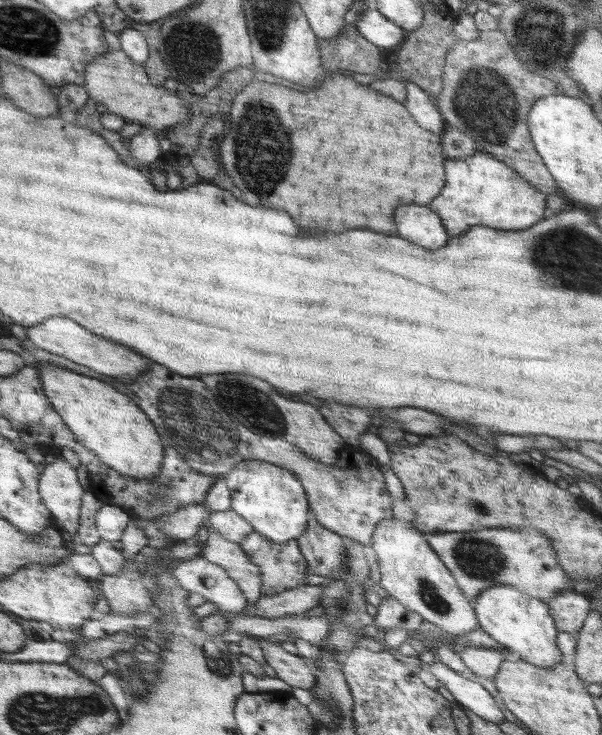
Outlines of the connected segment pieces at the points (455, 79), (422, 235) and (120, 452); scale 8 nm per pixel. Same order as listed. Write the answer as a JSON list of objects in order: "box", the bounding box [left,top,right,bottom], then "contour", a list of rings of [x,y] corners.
[{"box":[436,30,557,195],"contour":[[[501,30],[481,31],[476,40],[457,39],[457,43],[448,52],[443,66],[442,90],[436,97],[436,106],[445,117],[445,122],[450,122],[454,129],[468,134],[473,140],[477,152],[490,154],[492,158],[502,161],[512,167],[540,192],[550,195],[557,190],[557,182],[547,169],[545,162],[536,152],[529,128],[526,126],[526,114],[532,108],[533,102],[538,98],[556,95],[557,86],[547,78],[534,76],[532,72],[516,58],[514,49],[504,38]]]},{"box":[394,206,450,250],"contour":[[[398,206],[394,212],[396,234],[428,250],[446,246],[450,240],[442,219],[426,206]]]},{"box":[40,363,164,478],"contour":[[[42,363],[40,366],[40,383],[42,383],[44,395],[52,403],[53,409],[61,416],[66,427],[72,431],[76,441],[92,450],[104,464],[117,473],[129,477],[148,478],[159,473],[164,444],[154,429],[150,417],[126,397],[126,394],[118,392],[112,385],[100,378],[88,378],[68,368],[61,368],[50,363]]]}]

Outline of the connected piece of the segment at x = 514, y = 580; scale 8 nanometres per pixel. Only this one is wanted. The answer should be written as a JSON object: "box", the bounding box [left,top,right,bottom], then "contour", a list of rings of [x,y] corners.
{"box":[426,528,573,602],"contour":[[[486,528],[464,532],[432,532],[426,537],[432,550],[451,570],[464,596],[472,601],[485,588],[508,585],[545,602],[572,588],[573,581],[556,566],[556,553],[543,532],[535,528]]]}

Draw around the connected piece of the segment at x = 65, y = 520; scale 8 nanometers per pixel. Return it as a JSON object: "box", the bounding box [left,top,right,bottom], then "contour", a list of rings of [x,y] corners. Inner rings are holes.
{"box":[39,460,85,536],"contour":[[[64,460],[46,464],[39,482],[44,506],[60,528],[75,536],[80,522],[80,508],[85,490],[78,481],[76,469]]]}

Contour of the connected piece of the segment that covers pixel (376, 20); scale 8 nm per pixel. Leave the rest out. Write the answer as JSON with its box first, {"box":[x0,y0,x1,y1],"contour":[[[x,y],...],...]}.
{"box":[355,8,406,50],"contour":[[[369,8],[363,11],[356,20],[355,27],[358,34],[368,42],[385,50],[403,40],[406,31],[401,26],[388,21],[378,9]]]}

